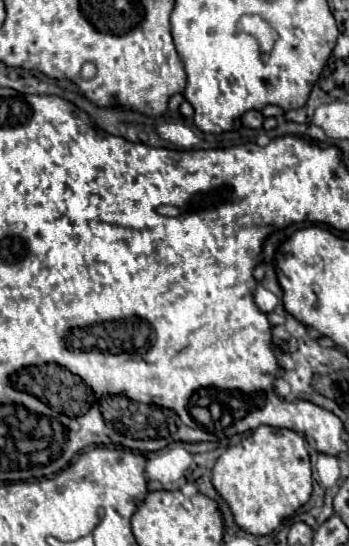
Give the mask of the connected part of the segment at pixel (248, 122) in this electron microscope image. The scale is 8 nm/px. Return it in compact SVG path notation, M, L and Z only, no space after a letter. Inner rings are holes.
M246 111L244 115L242 115L242 125L244 127L252 127L252 129L260 129L262 127L262 121L264 121L264 117L262 117L262 113L260 111Z

